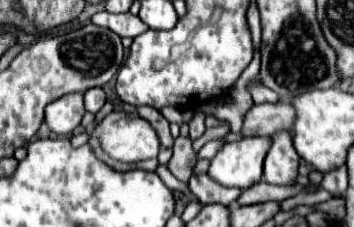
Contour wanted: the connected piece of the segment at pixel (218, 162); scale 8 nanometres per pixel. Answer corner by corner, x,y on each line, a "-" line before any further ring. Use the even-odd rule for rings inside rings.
247,136
239,142
229,142
211,160
207,174
223,186
245,190
261,180
267,148
271,148
271,136

